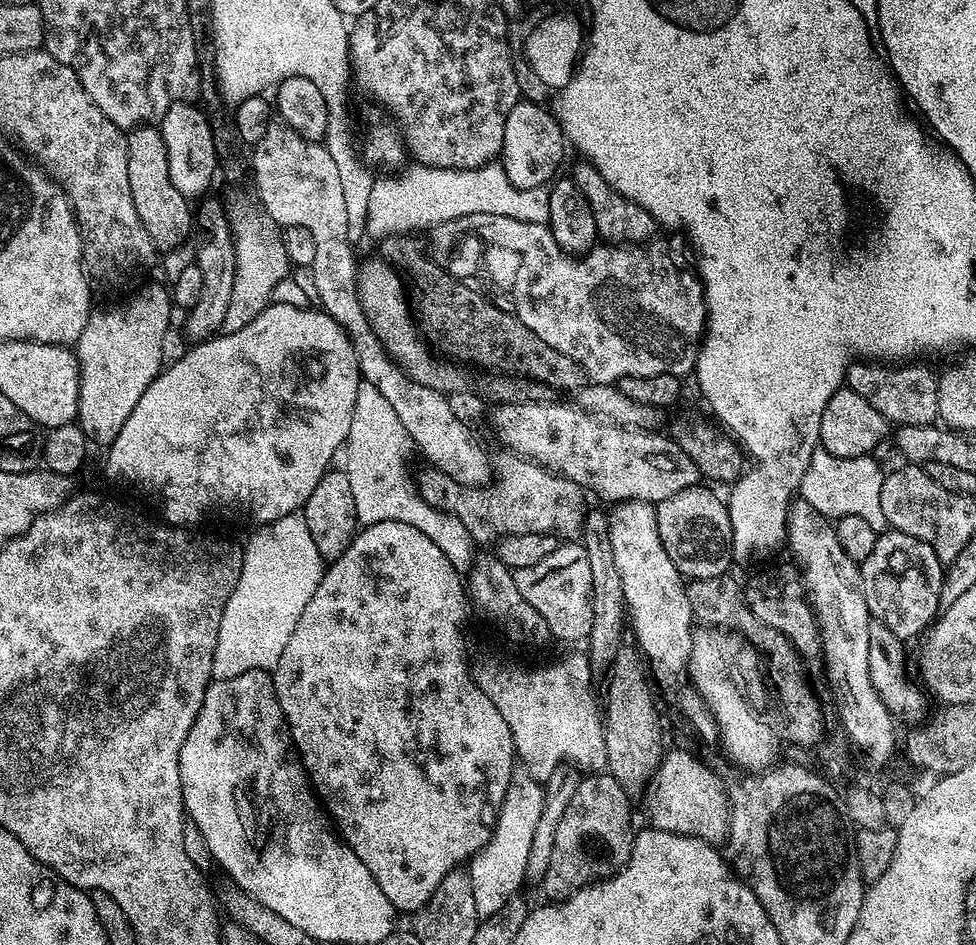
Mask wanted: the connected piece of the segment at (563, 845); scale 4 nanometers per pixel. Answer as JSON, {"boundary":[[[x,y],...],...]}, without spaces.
{"boundary":[[[588,774],[581,779],[579,786],[574,790],[574,798],[570,798],[570,806],[566,806],[566,814],[562,814],[562,822],[558,822],[558,830],[554,830],[554,846],[550,850],[550,867],[546,869],[546,878],[542,881],[542,889],[548,895],[547,899],[552,902],[563,902],[568,897],[580,892],[597,882],[603,882],[616,875],[620,869],[627,866],[632,857],[632,842],[634,839],[634,827],[632,828],[632,808],[628,793],[622,790],[622,786],[610,774]]]}

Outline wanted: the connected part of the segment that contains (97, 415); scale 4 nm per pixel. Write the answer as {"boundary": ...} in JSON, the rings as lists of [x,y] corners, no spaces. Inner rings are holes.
{"boundary":[[[148,284],[140,290],[135,289],[126,300],[104,310],[96,309],[89,313],[86,326],[79,336],[74,348],[80,371],[79,406],[77,408],[77,424],[90,442],[105,442],[110,444],[116,439],[130,416],[136,401],[136,394],[140,395],[159,376],[164,361],[164,338],[170,330],[169,314],[173,306],[169,289],[158,284]]]}

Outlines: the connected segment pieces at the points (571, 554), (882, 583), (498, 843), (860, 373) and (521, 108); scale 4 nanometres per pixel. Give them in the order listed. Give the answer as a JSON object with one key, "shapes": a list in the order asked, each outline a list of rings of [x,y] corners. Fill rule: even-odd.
{"shapes":[[[[564,542],[559,545],[561,548],[553,547],[542,558],[542,562],[534,562],[534,566],[515,569],[514,575],[518,591],[522,597],[530,602],[534,609],[542,614],[552,632],[553,637],[560,640],[583,641],[588,635],[592,625],[592,575],[590,574],[590,558],[583,543]]],[[[881,531],[859,570],[871,619],[882,622],[895,636],[919,637],[936,619],[946,568],[926,542],[905,532]]],[[[522,774],[505,790],[496,825],[491,825],[487,843],[470,860],[477,917],[483,918],[502,910],[505,902],[521,891],[520,884],[525,883],[526,857],[530,854],[530,838],[534,838],[534,826],[538,826],[543,805],[541,781],[533,780],[528,774]]],[[[856,362],[848,369],[846,384],[858,394],[867,397],[870,406],[874,406],[889,425],[935,425],[940,415],[936,397],[937,377],[932,377],[928,368],[904,367],[908,366],[869,366],[864,362]]],[[[536,102],[516,104],[506,118],[504,131],[502,167],[505,181],[522,190],[545,187],[557,175],[555,172],[564,160],[564,148],[566,149],[564,129],[549,109],[547,112],[546,109],[539,108]]]]}

